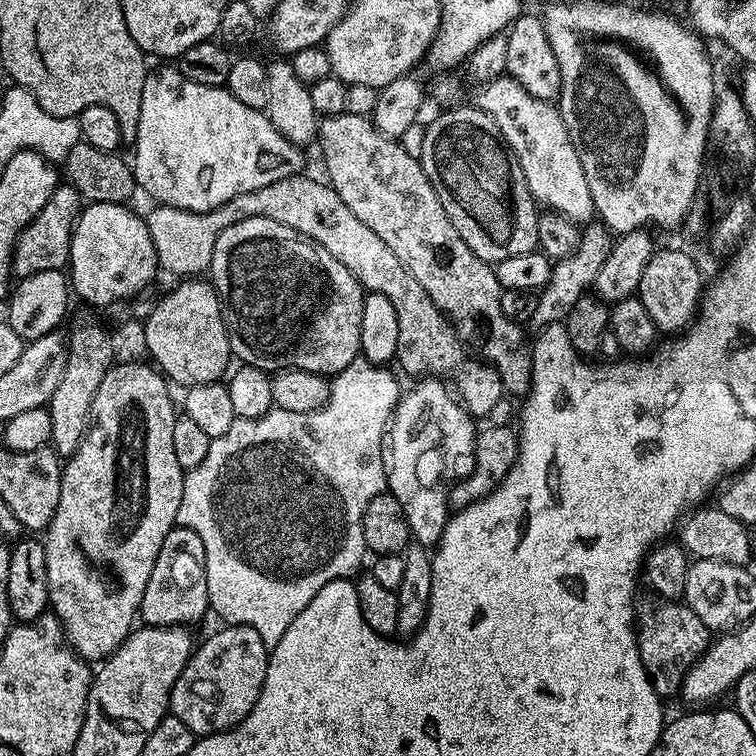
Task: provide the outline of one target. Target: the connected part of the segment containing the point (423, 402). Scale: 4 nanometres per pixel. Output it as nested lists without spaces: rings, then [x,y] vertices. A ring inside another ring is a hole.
[[[420,378],[407,389],[410,398],[406,398],[398,422],[390,422],[390,431],[394,434],[394,446],[386,456],[386,488],[396,497],[402,514],[406,514],[408,531],[415,543],[434,546],[442,538],[450,509],[448,507],[448,490],[457,477],[470,474],[474,466],[476,453],[476,434],[478,431],[473,417],[468,415],[464,405],[450,391],[449,385],[440,378]]]

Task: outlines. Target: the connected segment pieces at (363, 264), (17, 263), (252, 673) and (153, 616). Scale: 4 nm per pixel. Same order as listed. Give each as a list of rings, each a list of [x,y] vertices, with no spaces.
[[[308,174],[278,178],[278,182],[270,182],[270,186],[262,186],[258,190],[238,194],[230,198],[230,202],[222,202],[222,206],[214,210],[191,212],[165,204],[156,204],[153,209],[152,213],[147,213],[146,223],[150,230],[150,242],[154,242],[156,262],[175,278],[196,278],[207,273],[218,234],[222,234],[226,226],[234,226],[234,222],[242,222],[246,218],[265,216],[274,222],[282,222],[282,226],[290,226],[290,230],[298,230],[298,234],[330,250],[330,254],[334,254],[334,258],[350,270],[361,289],[385,295],[390,286],[390,292],[398,292],[398,286],[394,284],[402,274],[396,274],[394,270],[394,260],[398,260],[394,250],[390,250],[390,246],[386,246],[386,242],[382,242],[382,238],[378,238],[366,222],[360,221],[350,211],[350,206],[338,198],[331,184],[319,184]]]
[[[64,182],[50,194],[46,206],[38,210],[38,214],[20,232],[12,251],[12,275],[16,278],[42,274],[43,272],[58,272],[68,267],[72,230],[76,226],[76,217],[82,211],[82,199]]]
[[[241,624],[220,626],[213,636],[199,641],[198,647],[189,658],[188,665],[182,670],[177,681],[173,684],[170,712],[171,715],[182,718],[186,726],[196,733],[197,737],[212,736],[216,732],[224,732],[232,728],[239,720],[244,720],[246,714],[258,702],[258,694],[262,690],[262,682],[266,678],[269,648],[262,642],[258,630]]]
[[[174,526],[166,534],[162,550],[158,550],[154,570],[150,570],[150,582],[146,582],[146,594],[142,594],[138,609],[139,619],[154,627],[193,626],[209,612],[206,550],[202,538],[194,530]]]

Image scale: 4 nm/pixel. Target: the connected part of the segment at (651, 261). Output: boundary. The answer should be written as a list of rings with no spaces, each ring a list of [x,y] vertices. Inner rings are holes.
[[[676,248],[653,251],[642,270],[638,295],[642,306],[646,306],[646,314],[650,314],[661,333],[679,333],[692,323],[696,309],[700,306],[700,268],[686,253]]]

